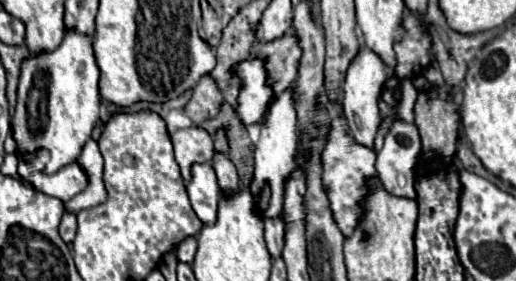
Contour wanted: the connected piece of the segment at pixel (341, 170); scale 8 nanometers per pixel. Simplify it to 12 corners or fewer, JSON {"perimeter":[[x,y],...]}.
{"perimeter":[[332,117],[322,153],[334,219],[352,235],[376,153]]}

